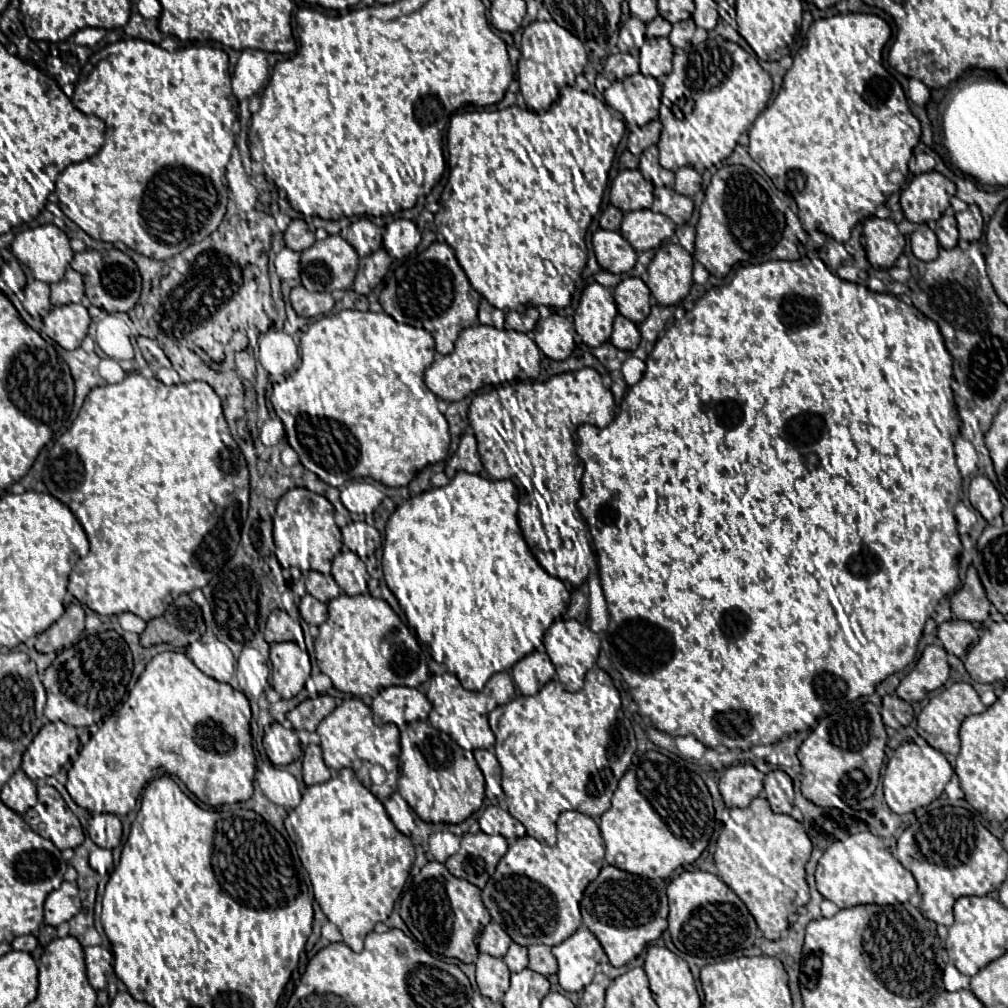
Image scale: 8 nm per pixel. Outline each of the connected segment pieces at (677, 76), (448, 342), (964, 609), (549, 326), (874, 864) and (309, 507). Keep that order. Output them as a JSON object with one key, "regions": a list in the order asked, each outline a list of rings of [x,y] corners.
{"regions":[[[[722,38],[706,40],[686,50],[676,50],[672,62],[674,68],[664,78],[662,84],[663,96],[672,102],[672,106],[670,108],[662,106],[660,110],[660,122],[664,126],[658,142],[660,164],[672,172],[676,172],[682,166],[692,166],[701,174],[712,166],[722,168],[724,160],[734,152],[740,134],[748,130],[756,120],[756,116],[766,108],[770,92],[773,90],[772,78],[768,72],[762,70],[762,66],[754,56],[750,56],[738,44]]],[[[434,242],[420,254],[404,260],[394,260],[386,274],[386,286],[380,296],[382,308],[396,322],[420,326],[428,330],[440,354],[450,354],[464,328],[478,324],[480,294],[470,286],[464,270],[460,268],[454,250],[446,242]]],[[[970,566],[966,574],[964,586],[952,596],[952,612],[960,620],[968,620],[972,624],[980,624],[988,618],[990,612],[990,602],[984,594],[982,582],[976,574],[976,570]]],[[[558,314],[538,320],[532,330],[538,348],[552,360],[566,360],[574,350],[574,324]]],[[[860,832],[844,842],[834,842],[818,862],[816,886],[818,892],[838,908],[860,904],[902,904],[916,892],[914,876],[884,848],[882,838],[870,832]]],[[[292,488],[288,490],[274,514],[275,556],[282,568],[300,568],[302,572],[316,570],[322,574],[330,574],[330,566],[334,556],[342,548],[342,536],[334,522],[334,506],[320,494],[310,492],[308,488]]]]}

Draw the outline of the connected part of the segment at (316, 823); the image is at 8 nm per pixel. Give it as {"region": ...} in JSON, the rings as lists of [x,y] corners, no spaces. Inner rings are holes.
{"region":[[[350,768],[336,772],[324,784],[308,786],[302,794],[302,802],[286,817],[284,826],[296,846],[302,866],[312,880],[314,898],[322,912],[332,924],[338,926],[346,946],[350,946],[354,952],[362,952],[366,934],[372,932],[378,922],[388,920],[404,882],[410,876],[410,868],[416,858],[410,838],[394,828],[382,802],[370,790],[366,790],[360,780],[356,780],[356,774]]]}

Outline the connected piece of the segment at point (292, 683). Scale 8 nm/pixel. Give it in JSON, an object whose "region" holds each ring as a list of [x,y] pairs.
{"region":[[[280,642],[270,646],[272,660],[272,688],[284,698],[294,698],[311,675],[308,652],[300,650],[294,642]]]}

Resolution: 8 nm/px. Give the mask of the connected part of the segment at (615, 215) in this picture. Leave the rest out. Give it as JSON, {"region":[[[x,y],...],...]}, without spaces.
{"region":[[[608,206],[602,214],[600,214],[600,226],[604,230],[620,230],[620,224],[622,224],[622,212],[614,206]]]}

